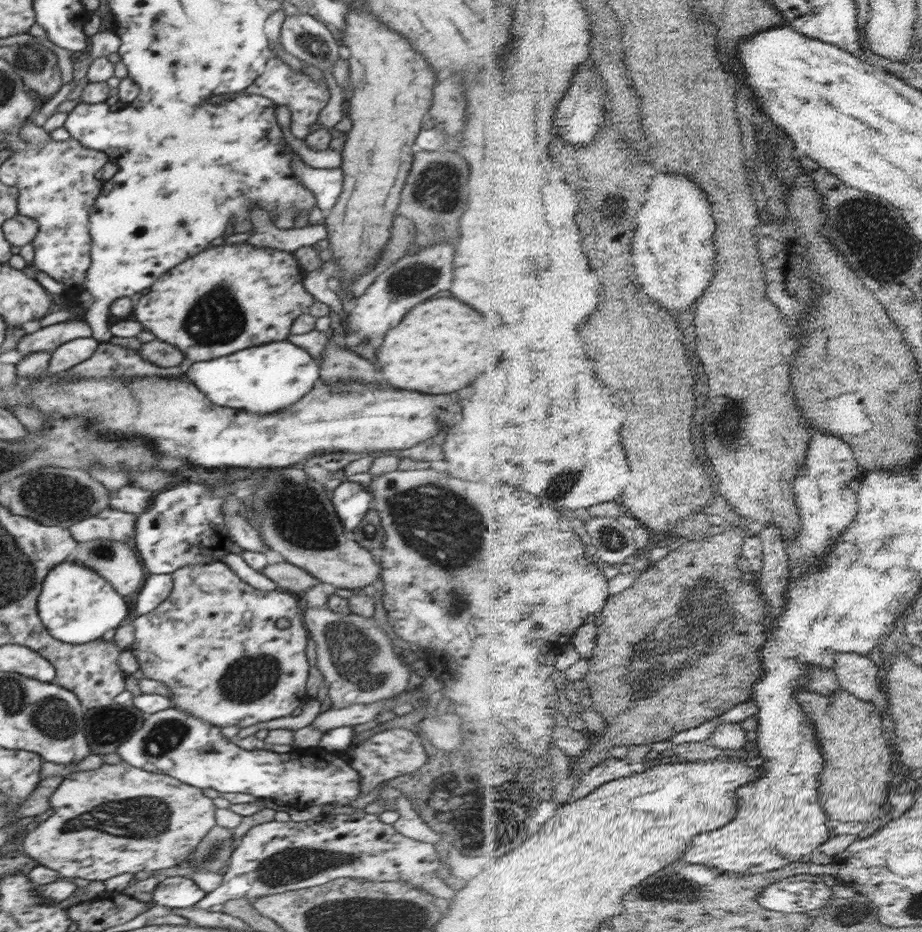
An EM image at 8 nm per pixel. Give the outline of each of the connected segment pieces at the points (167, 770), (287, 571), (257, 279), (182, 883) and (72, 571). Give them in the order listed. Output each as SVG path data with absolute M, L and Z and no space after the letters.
M131 703L108 706L90 710L86 714L86 724L92 724L90 734L86 730L88 744L93 754L103 757L108 764L125 762L148 772L166 774L177 781L198 789L214 788L220 793L243 792L253 794L257 799L282 800L284 806L308 807L314 803L320 806L329 805L336 810L346 810L346 805L361 796L361 776L349 763L347 754L328 751L320 746L297 748L292 746L286 753L271 751L269 748L246 750L237 743L231 742L220 734L221 728L204 722L186 711L170 707L166 710L146 716Z
M288 561L283 563L267 564L259 570L267 576L278 587L282 587L298 594L303 594L305 590L320 584L309 572L290 564Z
M250 244L214 246L183 260L157 278L150 285L150 291L134 306L134 318L156 339L180 348L188 362L228 356L256 344L260 346L287 340L292 323L306 313L315 301L305 289L305 275L306 272L289 250L256 248Z
M188 876L164 878L152 893L154 894L152 901L156 903L156 906L164 906L169 909L188 909L188 907L192 907L192 904L201 902L207 894Z
M68 559L50 569L38 597L38 612L43 625L56 639L68 644L90 644L105 632L118 628L128 616L124 596L93 568Z

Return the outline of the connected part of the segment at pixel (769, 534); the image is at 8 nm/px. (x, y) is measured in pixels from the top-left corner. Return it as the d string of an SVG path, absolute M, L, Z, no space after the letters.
M768 525L760 534L765 547L761 591L769 601L773 619L780 618L789 605L791 586L791 544L784 540L782 528Z

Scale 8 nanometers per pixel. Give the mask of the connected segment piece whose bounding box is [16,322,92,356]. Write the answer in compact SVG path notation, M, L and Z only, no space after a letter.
M60 322L54 326L46 326L42 330L36 330L32 334L26 334L18 342L20 356L28 356L32 352L46 352L56 350L64 342L70 342L74 338L88 338L92 336L92 330L86 322Z

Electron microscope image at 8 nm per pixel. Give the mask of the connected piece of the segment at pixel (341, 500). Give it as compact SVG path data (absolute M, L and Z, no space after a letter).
M346 481L334 489L331 501L344 525L344 532L349 535L373 507L374 498L362 484Z

